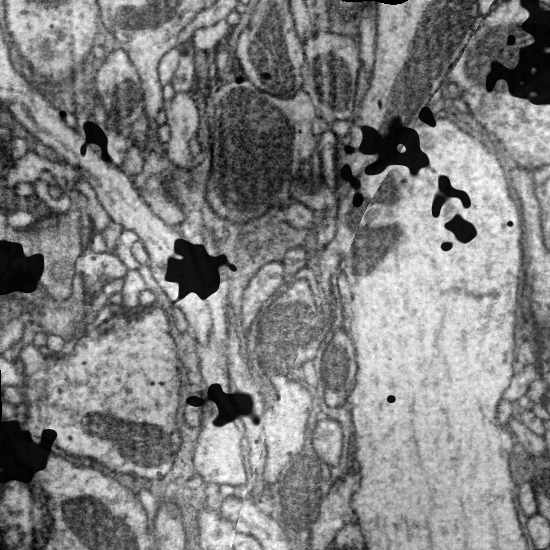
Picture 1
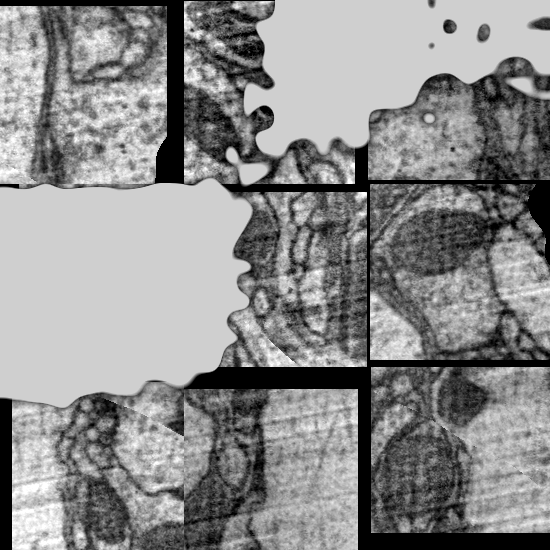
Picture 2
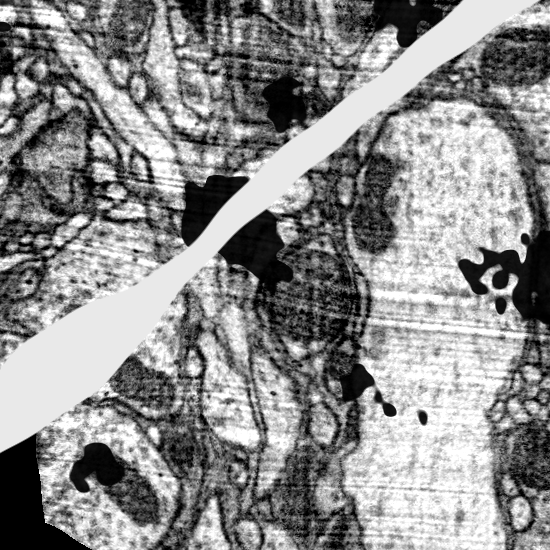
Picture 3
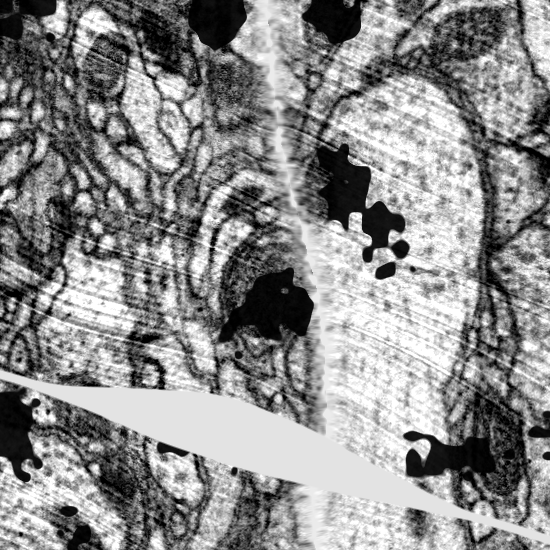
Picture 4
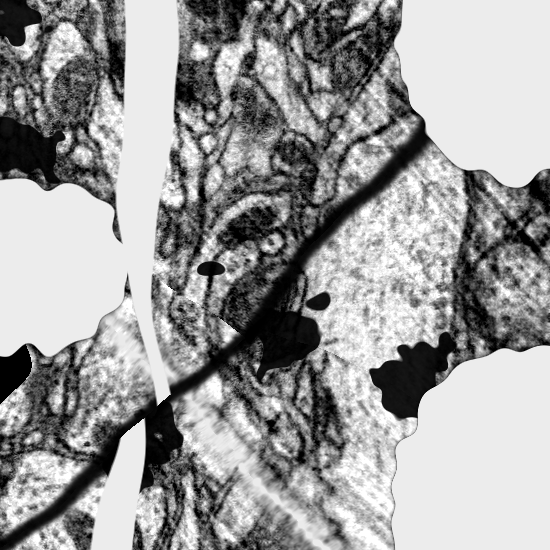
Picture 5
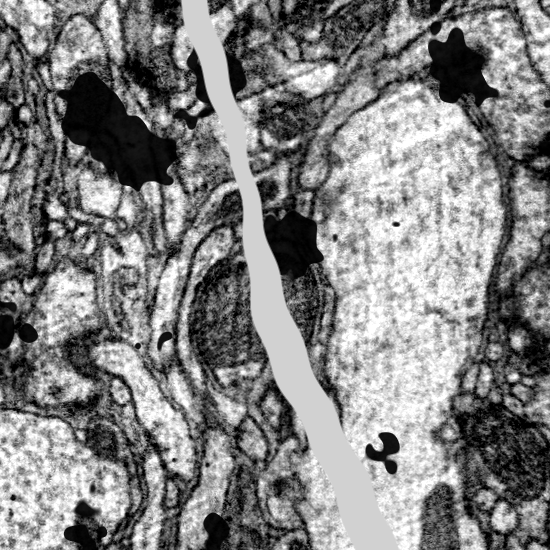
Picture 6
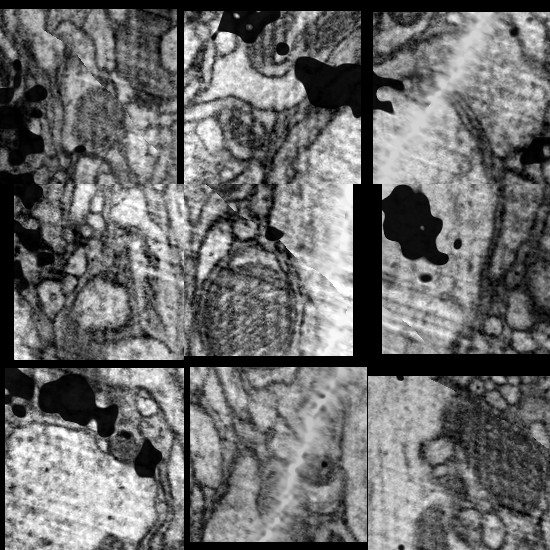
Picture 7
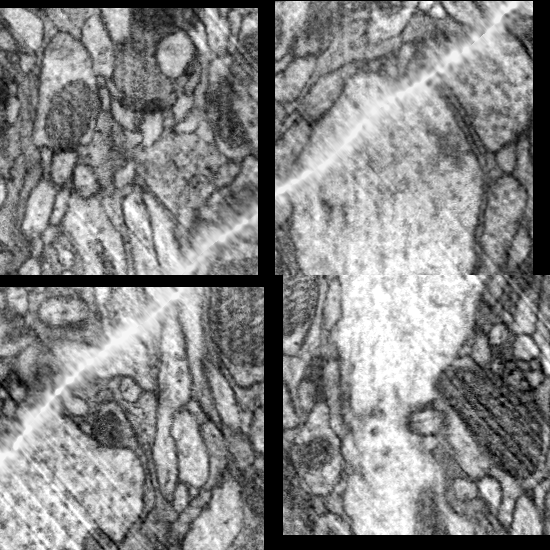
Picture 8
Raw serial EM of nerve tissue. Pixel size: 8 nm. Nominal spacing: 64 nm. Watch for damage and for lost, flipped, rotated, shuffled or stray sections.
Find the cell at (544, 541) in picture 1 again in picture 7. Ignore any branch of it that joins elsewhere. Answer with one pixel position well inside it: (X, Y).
(495, 532)

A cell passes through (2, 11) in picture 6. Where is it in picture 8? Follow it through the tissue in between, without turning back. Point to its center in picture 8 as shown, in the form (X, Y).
(28, 29)

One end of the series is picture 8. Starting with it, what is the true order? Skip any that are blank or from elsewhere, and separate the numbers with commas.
8, 7, 6, 5, 4, 3, 2, 1

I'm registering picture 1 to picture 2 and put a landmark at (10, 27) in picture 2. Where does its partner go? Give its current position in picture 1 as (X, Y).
(480, 201)

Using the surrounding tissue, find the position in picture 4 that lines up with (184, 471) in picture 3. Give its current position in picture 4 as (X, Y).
(126, 516)

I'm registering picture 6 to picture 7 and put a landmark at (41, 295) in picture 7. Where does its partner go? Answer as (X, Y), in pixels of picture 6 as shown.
(6, 291)

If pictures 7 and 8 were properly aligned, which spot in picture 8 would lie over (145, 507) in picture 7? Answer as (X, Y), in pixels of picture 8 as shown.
(131, 494)

